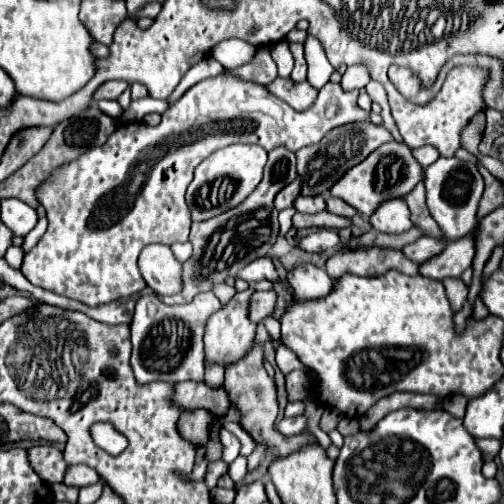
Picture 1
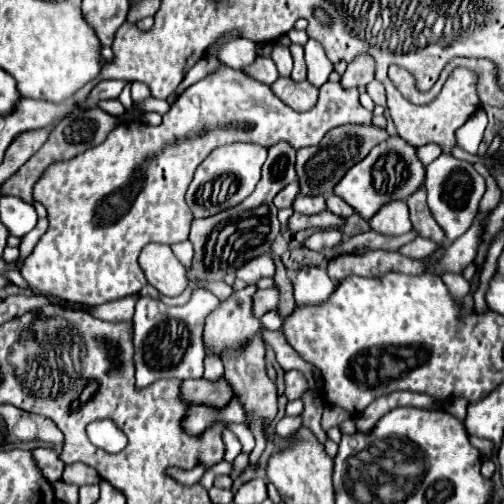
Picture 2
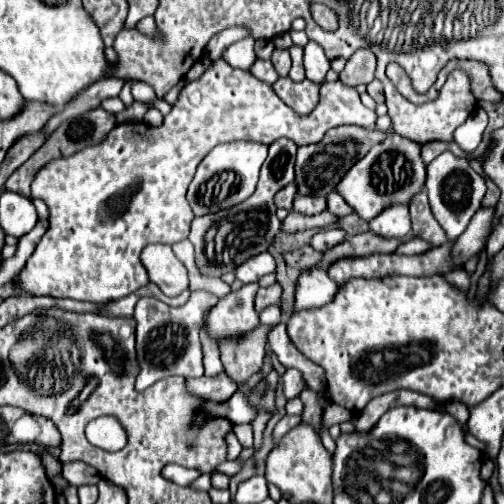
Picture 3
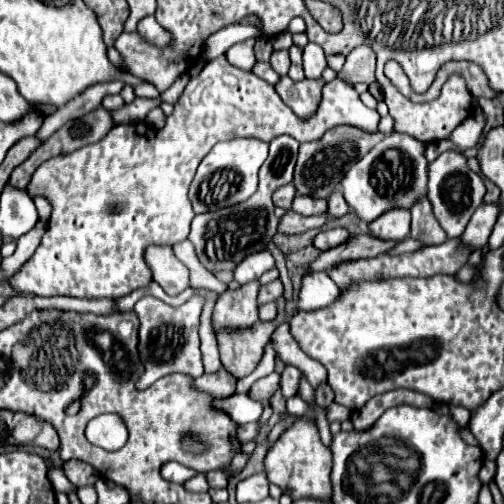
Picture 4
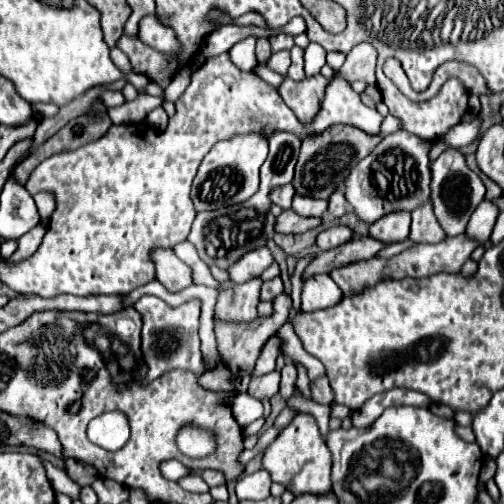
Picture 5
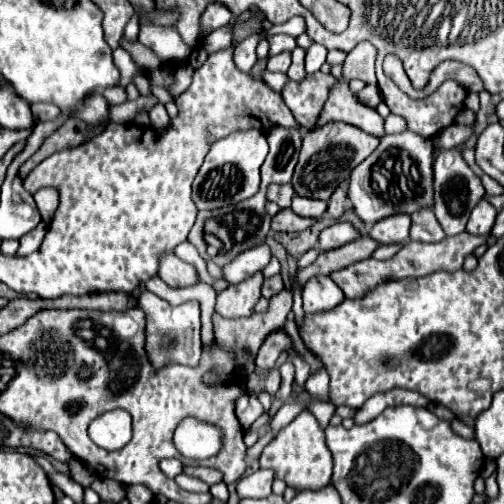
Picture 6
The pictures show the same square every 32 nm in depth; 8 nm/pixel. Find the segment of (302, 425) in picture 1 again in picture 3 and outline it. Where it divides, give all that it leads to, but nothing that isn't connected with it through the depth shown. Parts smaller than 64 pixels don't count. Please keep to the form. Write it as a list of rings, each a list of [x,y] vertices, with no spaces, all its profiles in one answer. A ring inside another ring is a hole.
[[[284,416],[284,418],[276,424],[276,428],[274,428],[274,434],[272,434],[274,442],[280,442],[282,436],[288,434],[288,432],[290,432],[292,428],[296,428],[298,424],[300,424],[300,416]]]

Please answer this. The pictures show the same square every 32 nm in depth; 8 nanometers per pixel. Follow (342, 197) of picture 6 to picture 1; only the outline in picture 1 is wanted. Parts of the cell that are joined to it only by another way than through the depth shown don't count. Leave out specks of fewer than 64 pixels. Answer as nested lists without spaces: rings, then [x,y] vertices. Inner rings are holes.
[[[328,196],[328,200],[326,200],[326,204],[328,204],[328,212],[332,212],[332,214],[338,214],[338,216],[346,216],[346,218],[352,218],[352,216],[356,216],[358,212],[356,212],[356,208],[352,208],[350,204],[346,204],[344,200],[340,200],[340,198],[332,198],[332,196]]]

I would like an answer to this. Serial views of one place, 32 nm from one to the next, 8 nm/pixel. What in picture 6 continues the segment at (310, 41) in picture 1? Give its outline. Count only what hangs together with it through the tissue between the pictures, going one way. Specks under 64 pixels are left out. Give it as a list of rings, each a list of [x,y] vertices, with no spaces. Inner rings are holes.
[[[312,44],[308,50],[306,50],[306,72],[308,74],[314,74],[320,70],[320,66],[326,62],[326,48],[320,46],[320,44]]]

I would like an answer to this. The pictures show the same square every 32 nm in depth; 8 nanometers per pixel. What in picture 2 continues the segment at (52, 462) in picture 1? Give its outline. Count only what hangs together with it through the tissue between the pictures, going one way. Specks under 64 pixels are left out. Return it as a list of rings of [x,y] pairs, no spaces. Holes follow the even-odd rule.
[[[34,448],[32,458],[34,458],[38,470],[42,472],[42,476],[50,484],[62,480],[62,472],[64,472],[66,464],[60,460],[60,454],[56,450],[52,450],[52,448]]]

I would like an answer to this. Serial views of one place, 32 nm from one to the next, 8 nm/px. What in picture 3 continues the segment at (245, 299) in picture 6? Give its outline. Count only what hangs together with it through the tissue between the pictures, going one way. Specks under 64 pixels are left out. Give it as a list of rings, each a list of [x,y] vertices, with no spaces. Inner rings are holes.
[[[246,284],[236,292],[222,298],[206,318],[208,336],[220,344],[220,340],[236,340],[258,328],[260,320],[252,308],[258,284]]]

